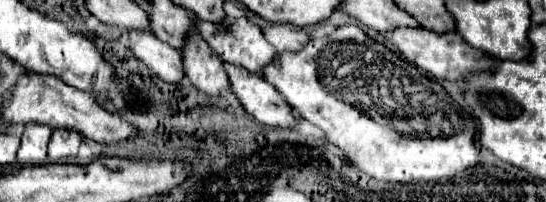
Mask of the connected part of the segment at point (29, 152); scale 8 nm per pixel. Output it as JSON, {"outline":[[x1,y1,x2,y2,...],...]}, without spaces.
{"outline":[[26,124,22,132,22,146,18,150,18,160,28,164,42,164,48,156,48,140,52,128,40,124]]}

